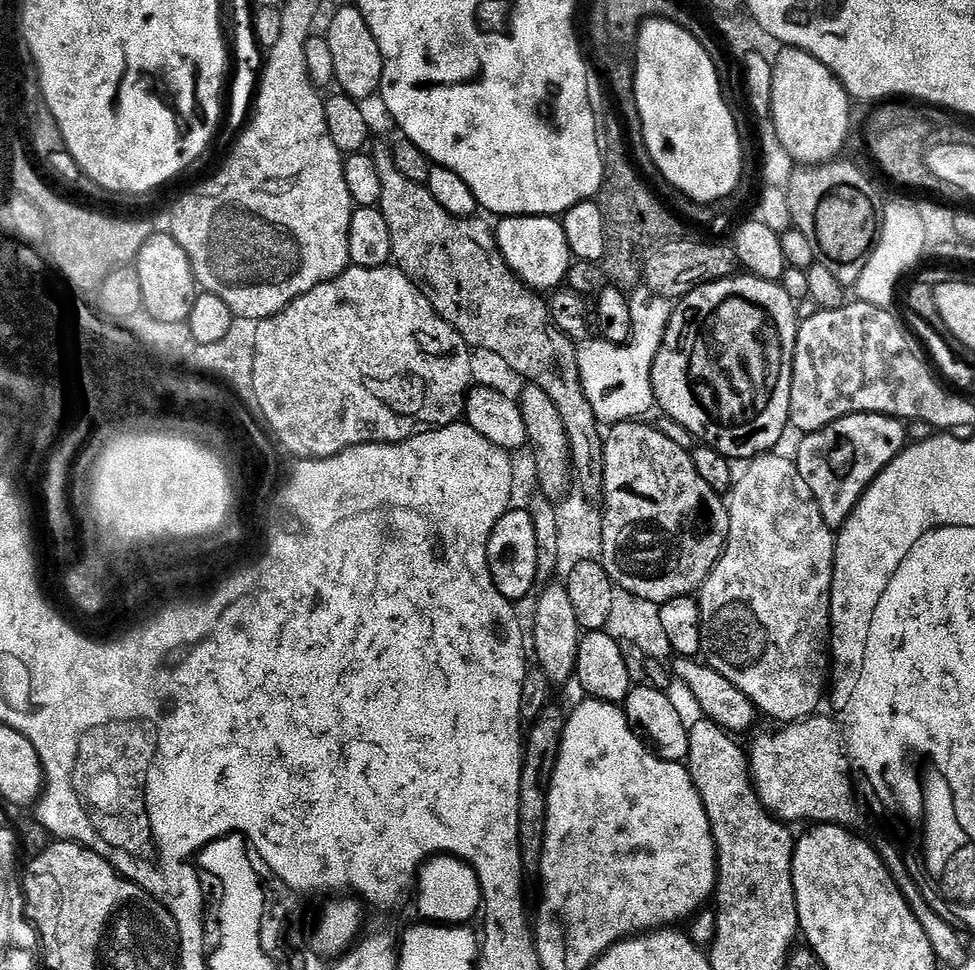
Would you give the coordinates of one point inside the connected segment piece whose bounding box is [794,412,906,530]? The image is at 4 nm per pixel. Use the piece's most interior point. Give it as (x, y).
(839, 463)

